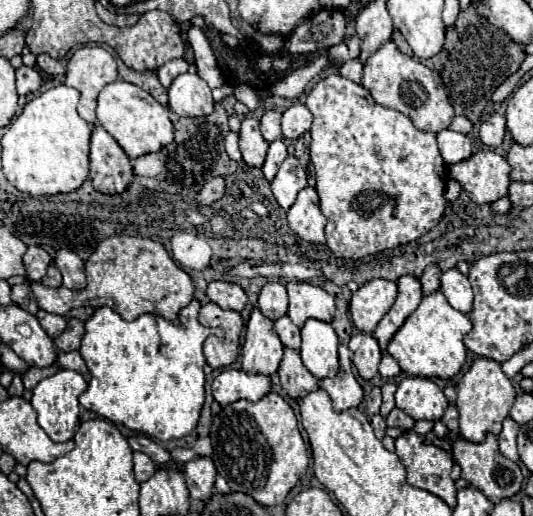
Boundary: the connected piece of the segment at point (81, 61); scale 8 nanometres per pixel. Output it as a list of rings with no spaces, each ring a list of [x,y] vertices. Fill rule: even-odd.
[[[100,45],[80,47],[68,61],[66,85],[80,91],[78,113],[90,125],[96,123],[96,99],[104,85],[118,79],[114,57]]]

